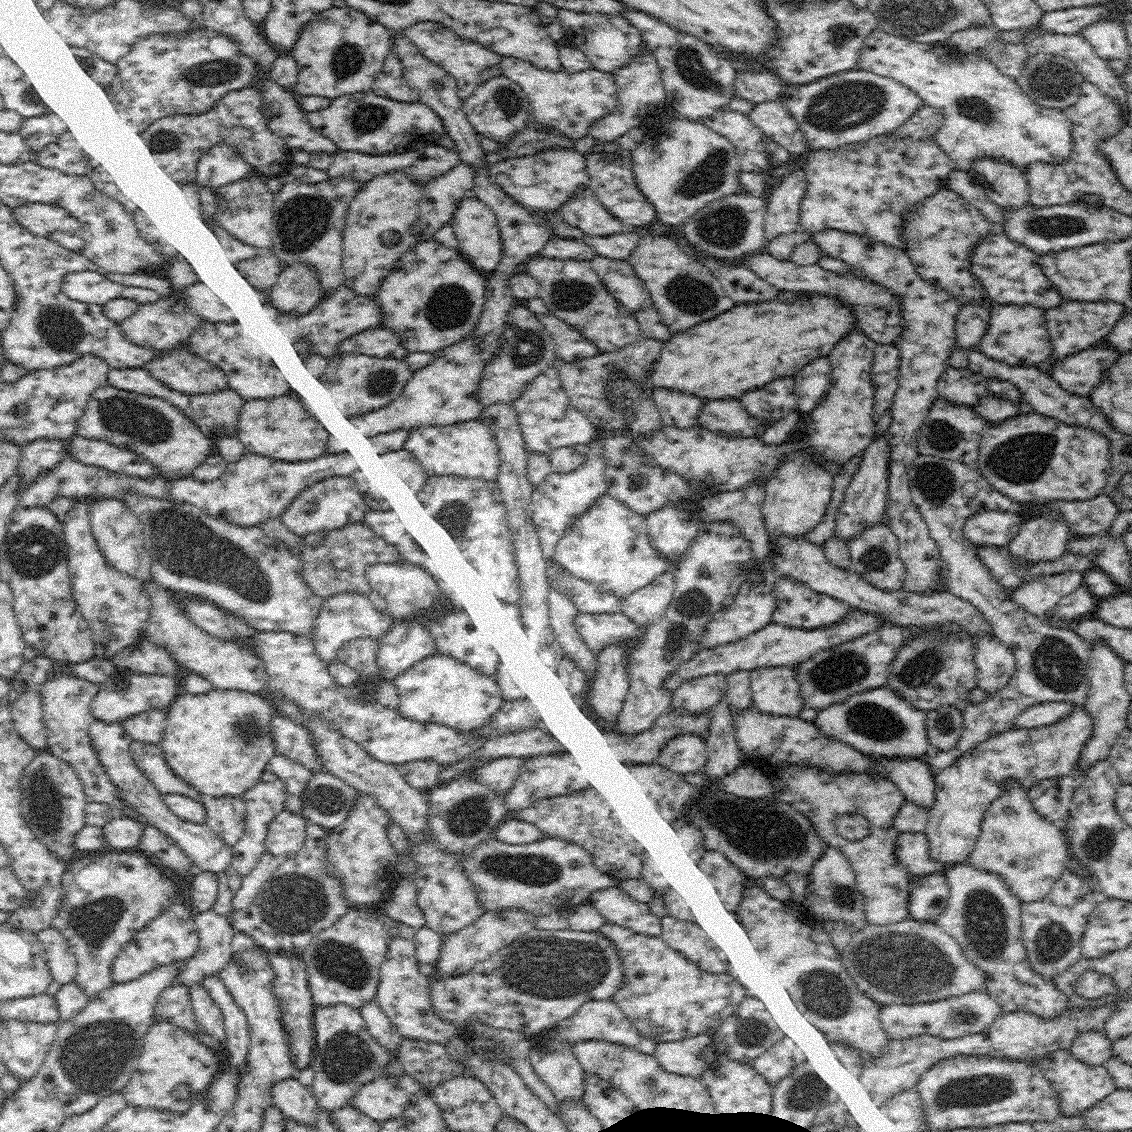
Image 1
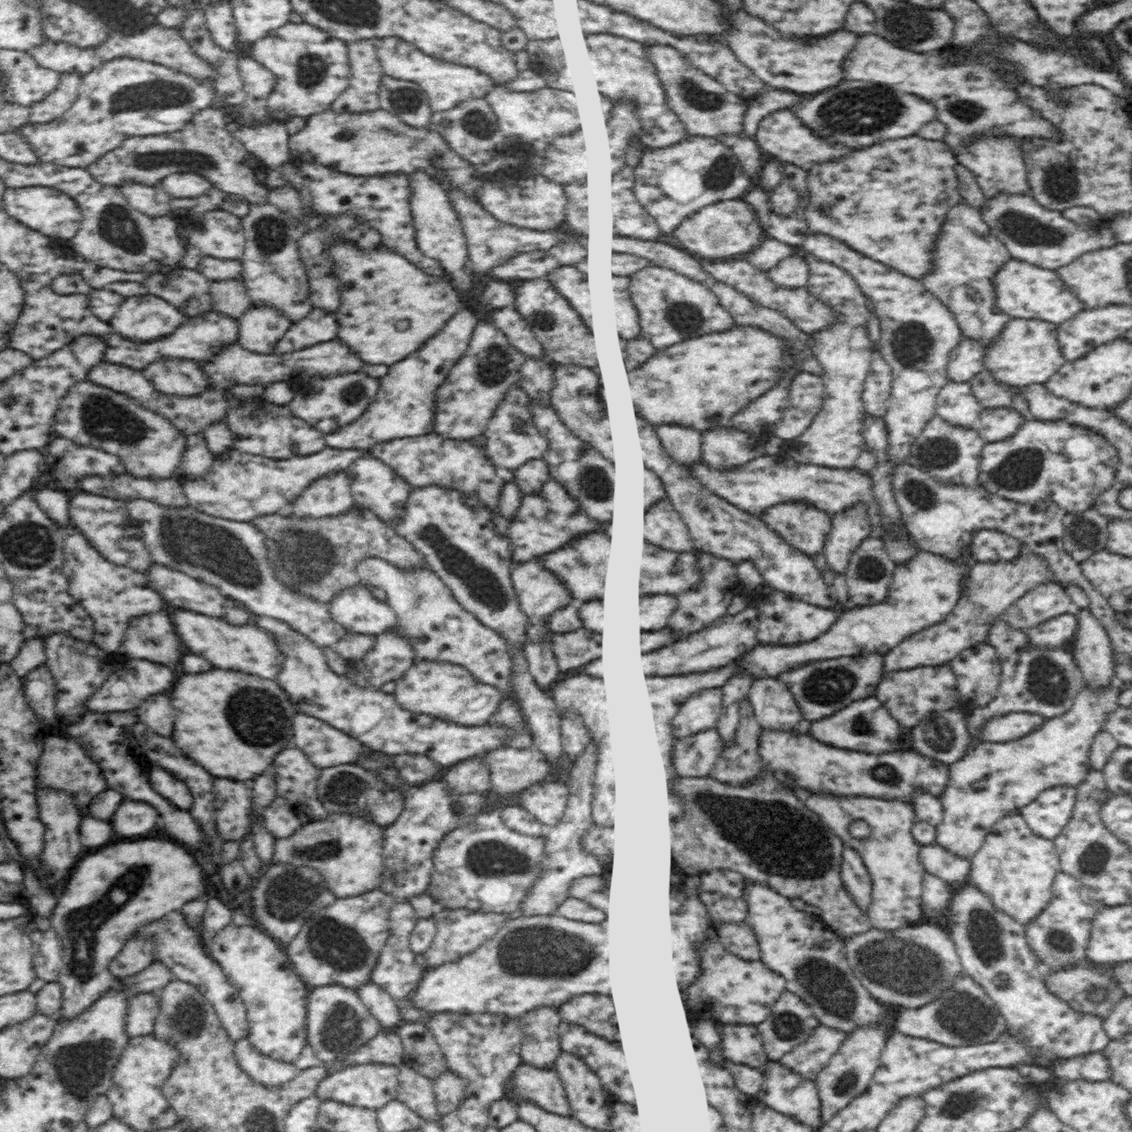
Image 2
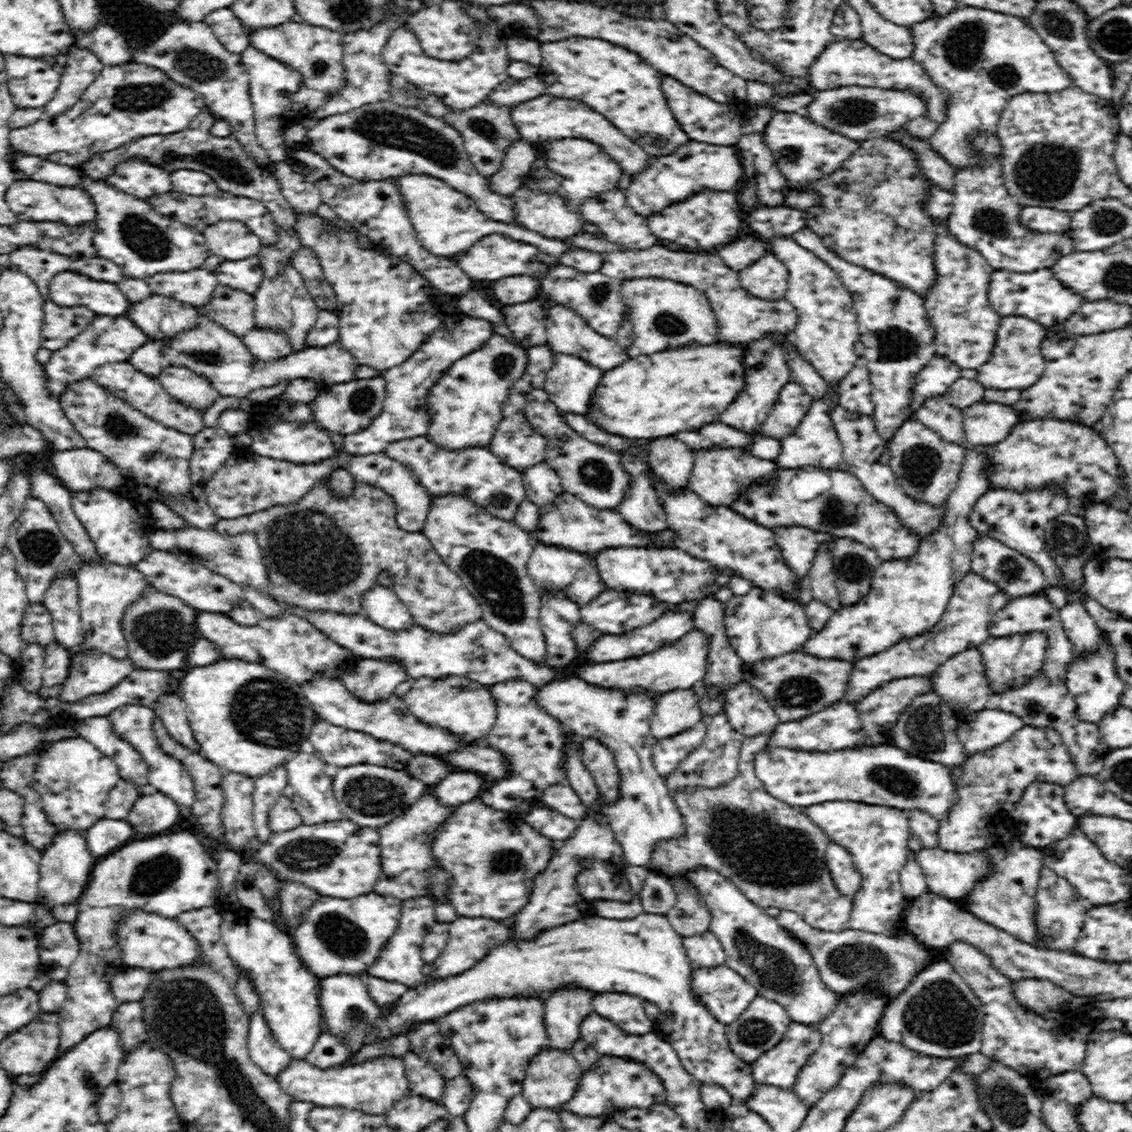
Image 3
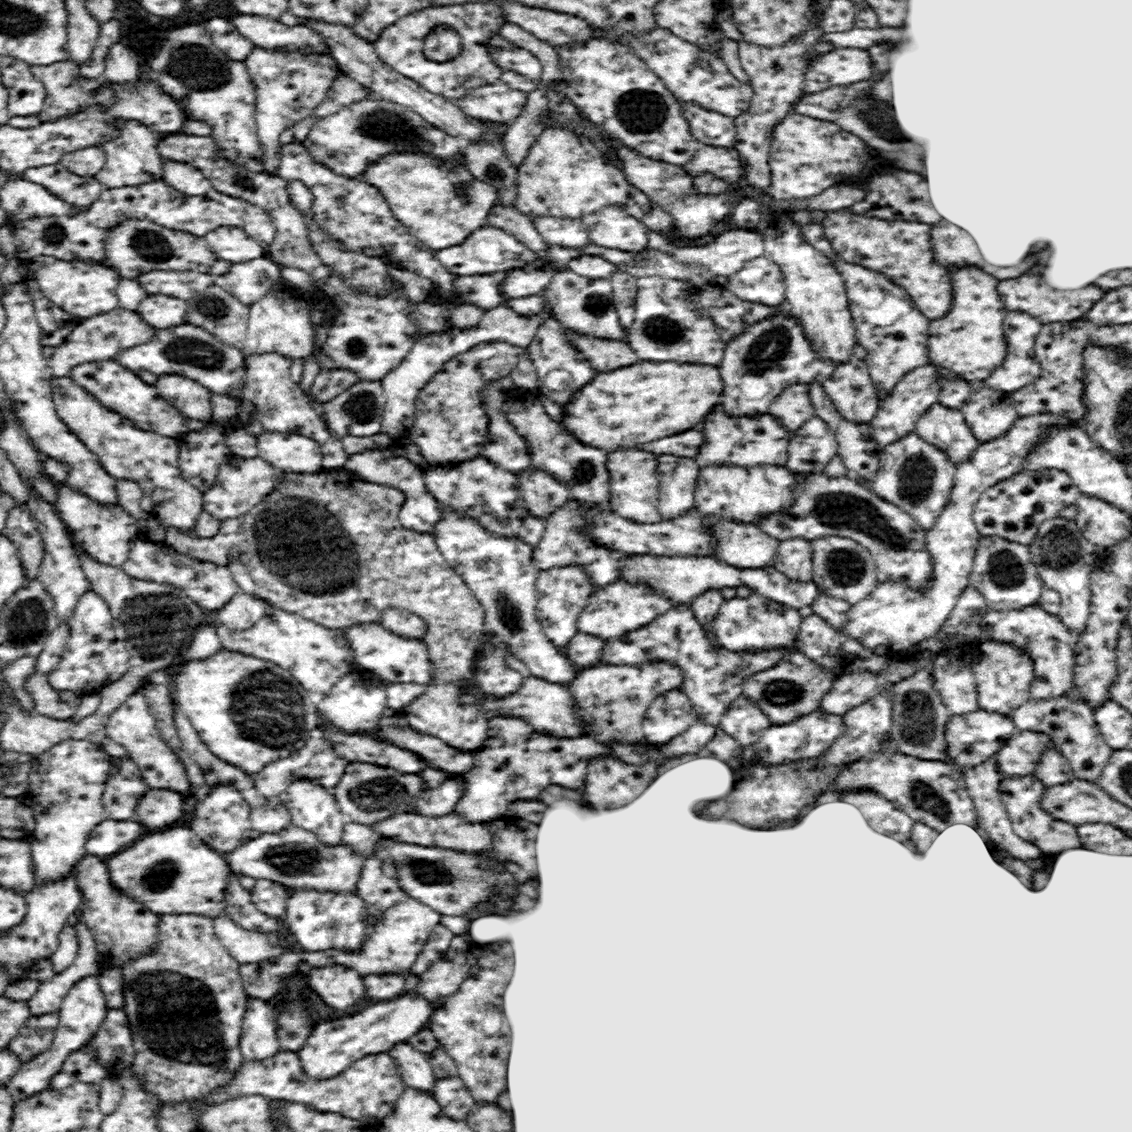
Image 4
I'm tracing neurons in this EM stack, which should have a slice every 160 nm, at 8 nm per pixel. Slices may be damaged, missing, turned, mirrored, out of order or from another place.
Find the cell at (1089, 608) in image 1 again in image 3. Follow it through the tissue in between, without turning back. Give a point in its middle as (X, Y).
(1011, 661)

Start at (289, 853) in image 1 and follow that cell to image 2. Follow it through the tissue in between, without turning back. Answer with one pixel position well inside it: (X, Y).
(278, 818)

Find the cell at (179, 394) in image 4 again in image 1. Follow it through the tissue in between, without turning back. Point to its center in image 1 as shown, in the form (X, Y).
(179, 370)

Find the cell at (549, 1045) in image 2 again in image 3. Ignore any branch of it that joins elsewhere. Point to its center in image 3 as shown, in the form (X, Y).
(567, 1008)

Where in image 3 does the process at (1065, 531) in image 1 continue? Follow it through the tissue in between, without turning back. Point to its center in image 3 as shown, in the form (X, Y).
(966, 624)

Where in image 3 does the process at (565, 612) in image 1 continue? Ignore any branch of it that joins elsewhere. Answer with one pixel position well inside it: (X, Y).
(559, 570)

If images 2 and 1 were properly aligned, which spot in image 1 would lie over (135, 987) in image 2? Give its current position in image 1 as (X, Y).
(145, 988)

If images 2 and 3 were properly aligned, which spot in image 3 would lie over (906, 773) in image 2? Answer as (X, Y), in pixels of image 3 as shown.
(893, 774)

